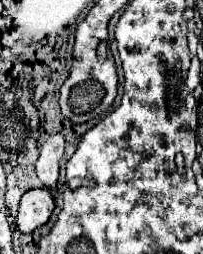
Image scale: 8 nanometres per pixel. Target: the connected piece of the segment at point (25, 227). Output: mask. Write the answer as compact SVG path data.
M30 189L22 195L16 225L22 233L32 233L42 227L54 211L54 197L48 189Z

